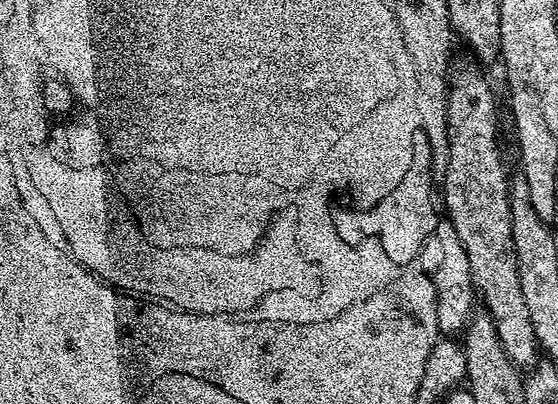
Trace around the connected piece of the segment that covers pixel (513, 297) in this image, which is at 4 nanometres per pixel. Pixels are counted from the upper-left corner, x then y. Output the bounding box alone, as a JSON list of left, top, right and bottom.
[442,63,538,369]

